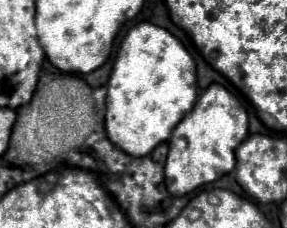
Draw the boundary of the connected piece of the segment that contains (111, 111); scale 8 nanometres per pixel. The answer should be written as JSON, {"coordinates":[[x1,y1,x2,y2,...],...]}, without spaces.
{"coordinates":[[144,21,144,23,130,27,128,33,122,37,106,89,108,89,106,93,106,135,108,139,116,147,120,147,124,153,132,157,144,157,156,145,168,141,176,123,180,123,180,119,184,119,184,115,192,111,196,97,198,97,196,63,192,55,184,49,184,45,170,31]]}

